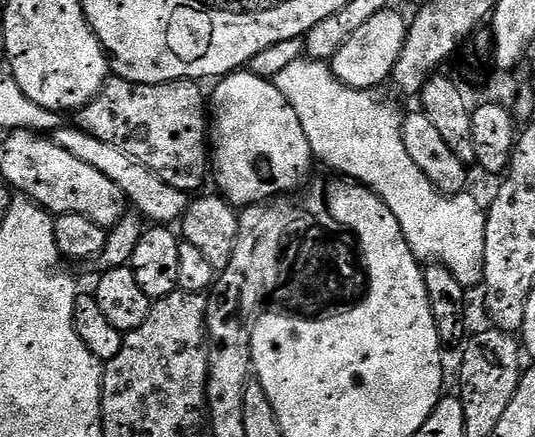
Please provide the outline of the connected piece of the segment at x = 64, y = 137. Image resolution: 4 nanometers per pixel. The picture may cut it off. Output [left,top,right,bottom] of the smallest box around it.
[53,128,189,224]

